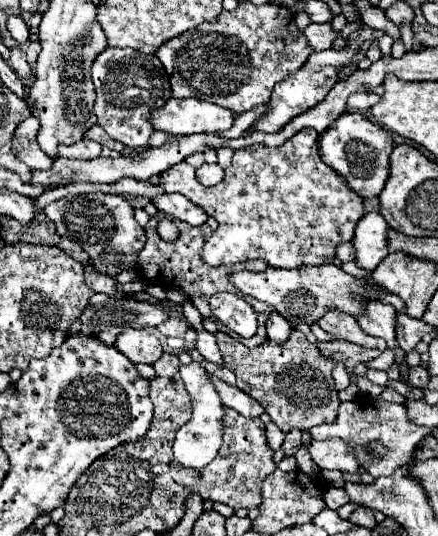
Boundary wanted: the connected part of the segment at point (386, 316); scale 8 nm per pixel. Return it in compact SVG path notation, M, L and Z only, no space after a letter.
M370 301L370 305L366 307L366 317L360 315L356 319L358 319L360 327L364 329L364 333L374 335L374 337L382 337L388 343L388 347L394 351L394 361L400 369L400 379L404 383L408 383L406 381L406 373L408 373L406 353L400 349L400 345L396 341L396 333L394 333L394 327L396 327L394 307L382 303L382 301Z

